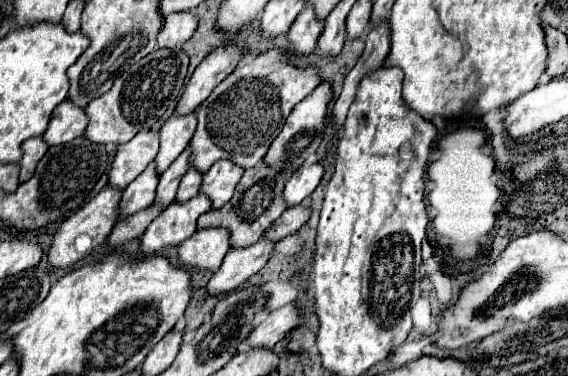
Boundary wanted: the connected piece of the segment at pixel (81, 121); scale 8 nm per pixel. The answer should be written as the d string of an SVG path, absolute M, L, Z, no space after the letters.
M64 100L60 106L56 106L52 114L52 122L48 124L48 130L44 132L44 140L50 146L66 144L74 140L76 136L82 136L88 126L86 110L76 106L70 100Z

